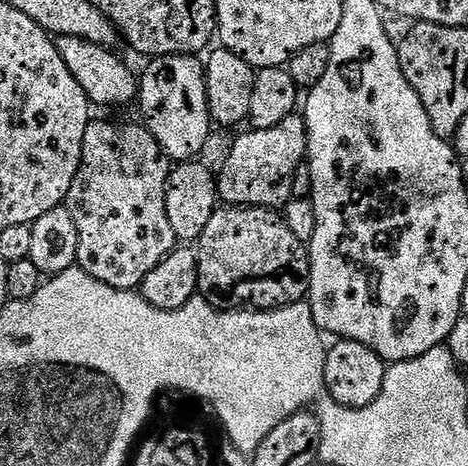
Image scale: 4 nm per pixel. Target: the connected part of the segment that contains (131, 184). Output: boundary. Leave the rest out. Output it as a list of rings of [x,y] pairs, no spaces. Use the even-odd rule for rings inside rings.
[[[99,120],[90,122],[85,128],[83,155],[81,156],[79,171],[69,188],[65,203],[65,209],[71,214],[73,220],[76,221],[78,243],[76,244],[75,261],[78,269],[89,272],[89,276],[93,276],[93,280],[101,280],[101,284],[109,284],[109,288],[117,288],[118,290],[138,291],[143,285],[145,276],[149,276],[149,272],[153,272],[153,268],[157,268],[157,264],[161,264],[161,260],[165,260],[165,256],[169,256],[177,246],[173,227],[169,224],[169,216],[166,215],[167,179],[171,174],[173,166],[167,155],[163,153],[163,149],[157,144],[155,137],[147,130],[146,125],[138,125],[122,126],[119,122],[99,122]]]

